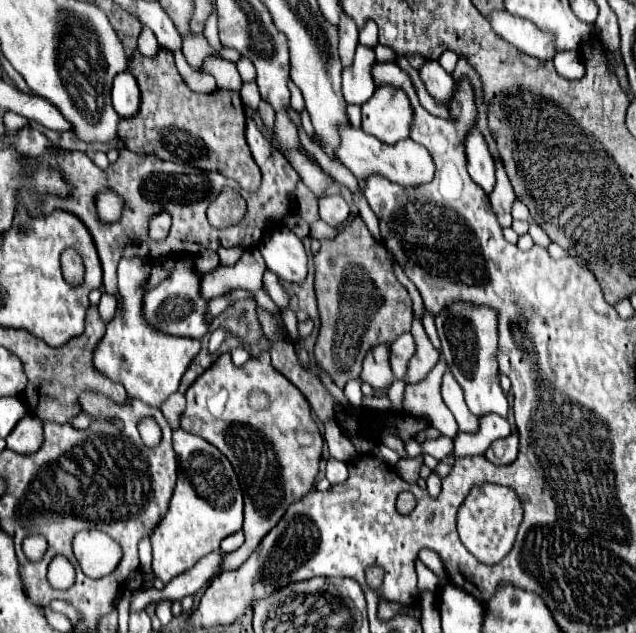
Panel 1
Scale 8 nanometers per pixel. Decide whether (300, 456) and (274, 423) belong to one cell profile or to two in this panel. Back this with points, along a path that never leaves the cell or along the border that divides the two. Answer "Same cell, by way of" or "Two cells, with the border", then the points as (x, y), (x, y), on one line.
Same cell, by way of (279, 440)

